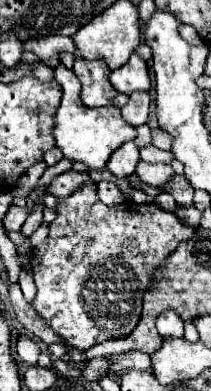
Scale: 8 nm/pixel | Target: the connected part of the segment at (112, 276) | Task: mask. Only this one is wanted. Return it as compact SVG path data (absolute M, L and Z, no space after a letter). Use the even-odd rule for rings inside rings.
M93 181L85 183L69 197L57 199L55 211L57 219L49 225L49 237L31 253L31 271L37 285L37 295L31 303L33 309L61 339L65 339L67 345L75 349L89 349L107 339L121 339L129 335L139 323L141 301L147 287L153 283L151 277L177 249L177 245L195 233L195 229L183 225L175 213L163 211L153 203L137 205L133 201L125 201L117 207L109 207L97 197ZM127 239L133 239L135 245L125 247Z

